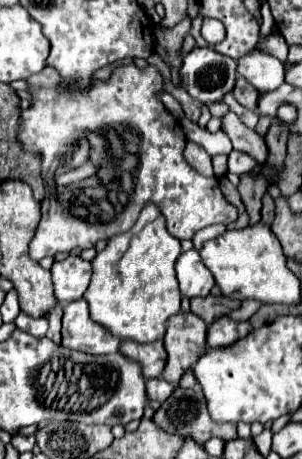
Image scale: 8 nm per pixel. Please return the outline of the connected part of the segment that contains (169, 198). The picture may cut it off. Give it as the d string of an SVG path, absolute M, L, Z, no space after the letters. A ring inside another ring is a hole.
M48 66L30 76L28 84L32 86L34 104L32 110L24 110L22 114L24 124L18 132L18 140L24 144L24 148L30 148L42 156L42 178L46 188L46 196L42 200L42 220L30 242L30 256L34 260L56 256L58 252L72 252L74 248L94 248L98 240L110 240L112 236L130 230L148 202L160 208L166 218L168 232L178 240L190 240L198 230L210 224L236 222L238 210L224 198L219 180L198 174L186 162L186 138L182 126L156 98L156 92L162 90L162 76L154 66L144 70L136 66L120 66L110 80L98 82L94 90L78 90L72 86L70 96L54 92L60 78ZM110 152L114 152L114 164L110 164ZM68 172L74 174L70 174L72 182L56 182Z

